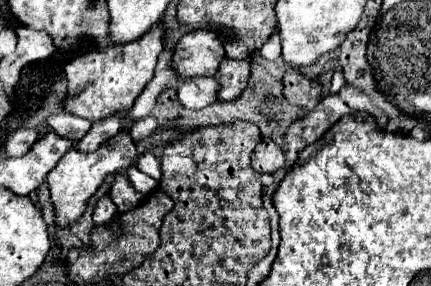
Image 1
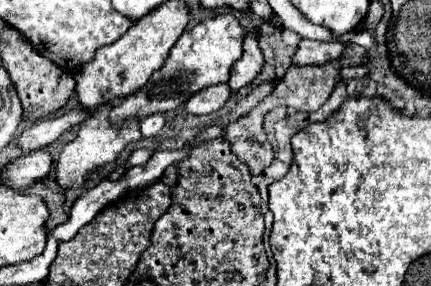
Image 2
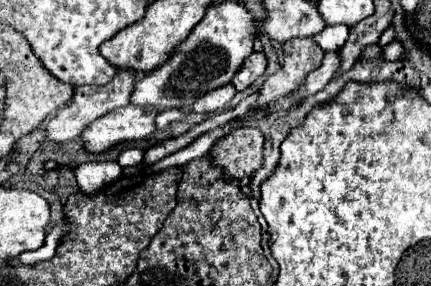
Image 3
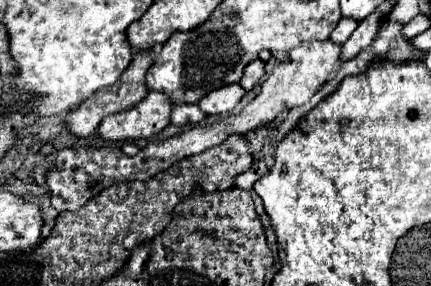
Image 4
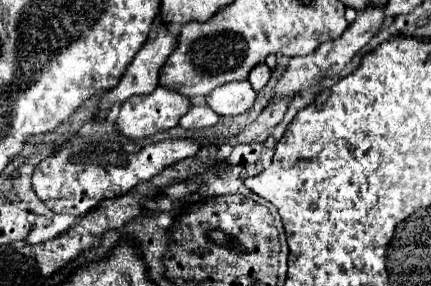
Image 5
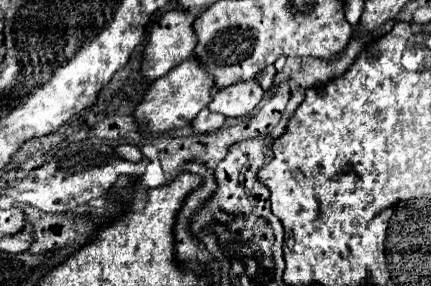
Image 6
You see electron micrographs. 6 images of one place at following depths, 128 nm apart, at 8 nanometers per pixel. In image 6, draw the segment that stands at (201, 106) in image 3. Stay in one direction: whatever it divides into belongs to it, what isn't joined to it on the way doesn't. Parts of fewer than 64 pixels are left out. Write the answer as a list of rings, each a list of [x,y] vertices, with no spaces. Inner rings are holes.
[[[256,80],[238,82],[238,84],[230,84],[228,88],[220,88],[212,96],[208,108],[212,112],[238,118],[252,112],[262,100],[262,96],[264,96],[264,90],[260,88],[260,84],[256,84]]]

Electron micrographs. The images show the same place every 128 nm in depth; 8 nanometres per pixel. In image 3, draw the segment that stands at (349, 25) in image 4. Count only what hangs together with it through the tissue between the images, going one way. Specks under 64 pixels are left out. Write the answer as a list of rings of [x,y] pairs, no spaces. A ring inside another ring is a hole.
[[[338,24],[338,26],[326,26],[322,32],[318,32],[312,38],[320,44],[320,48],[324,52],[336,52],[336,50],[340,50],[344,46],[344,42],[348,38],[348,32],[350,32],[348,26]]]

